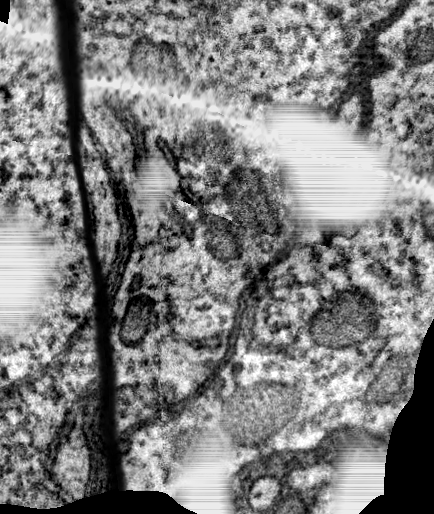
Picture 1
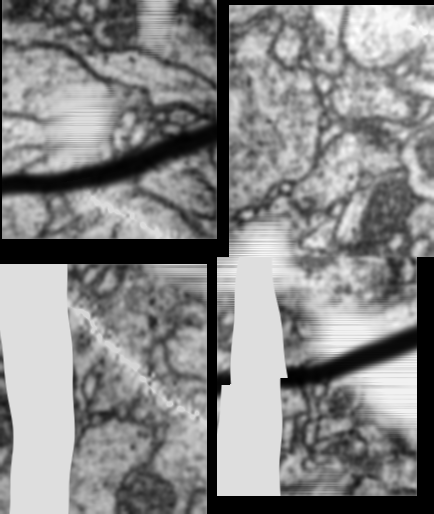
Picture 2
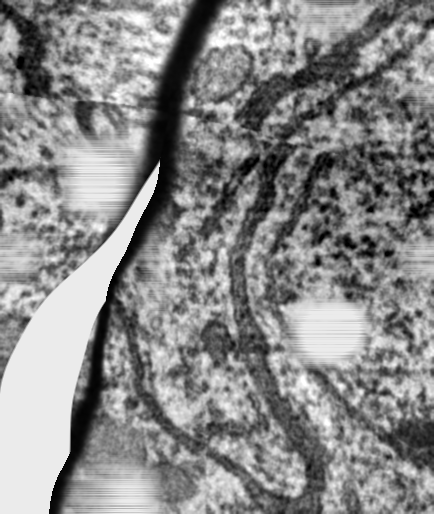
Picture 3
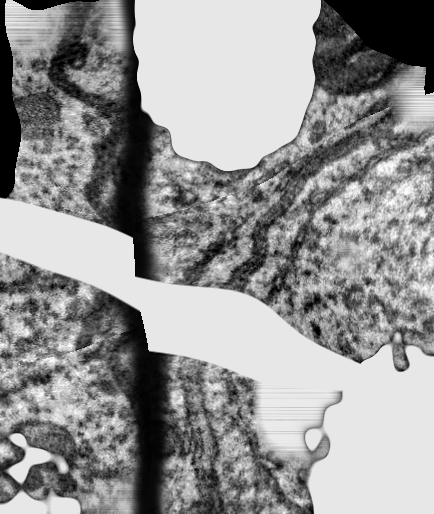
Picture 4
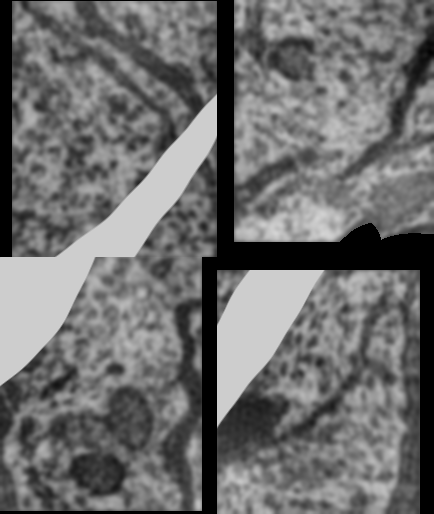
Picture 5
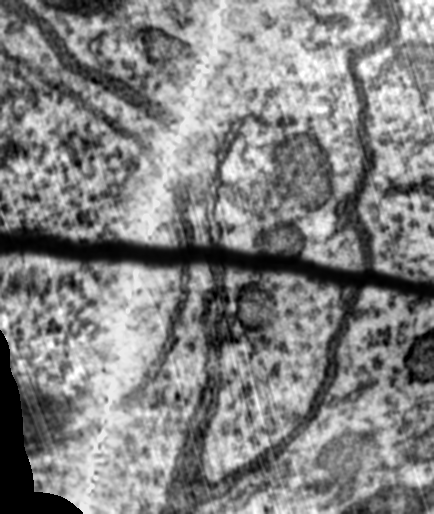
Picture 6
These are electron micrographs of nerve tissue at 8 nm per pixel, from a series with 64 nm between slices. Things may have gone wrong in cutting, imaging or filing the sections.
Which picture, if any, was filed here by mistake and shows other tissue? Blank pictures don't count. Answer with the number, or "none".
2

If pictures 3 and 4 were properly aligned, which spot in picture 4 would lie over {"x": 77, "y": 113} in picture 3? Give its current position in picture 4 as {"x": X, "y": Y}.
{"x": 84, "y": 180}

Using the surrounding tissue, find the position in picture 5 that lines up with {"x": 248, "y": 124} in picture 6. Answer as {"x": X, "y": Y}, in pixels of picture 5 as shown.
{"x": 82, "y": 369}

